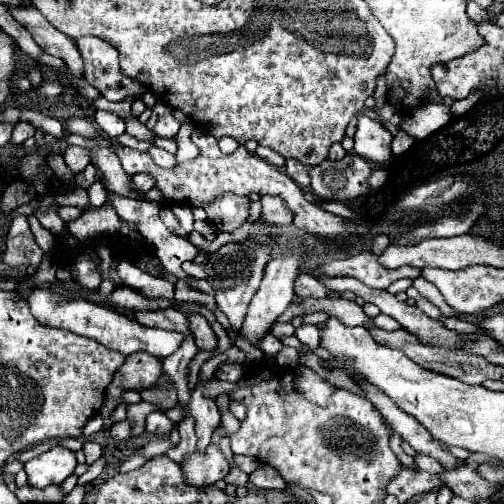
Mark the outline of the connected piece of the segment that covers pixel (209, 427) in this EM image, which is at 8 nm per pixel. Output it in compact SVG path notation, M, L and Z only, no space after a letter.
M197 383L197 387L191 393L191 401L189 401L189 411L195 419L199 451L205 451L205 447L211 443L211 435L221 421L221 413L219 413L215 399L205 395L205 385L207 383Z

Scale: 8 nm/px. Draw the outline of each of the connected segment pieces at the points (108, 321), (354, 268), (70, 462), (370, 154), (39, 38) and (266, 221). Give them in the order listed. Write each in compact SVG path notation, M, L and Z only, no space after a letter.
M33 289L31 295L29 295L29 307L31 307L31 313L45 325L51 325L51 327L61 327L61 329L67 329L67 331L73 331L77 335L83 335L83 337L89 337L89 339L95 339L99 341L101 345L105 345L107 349L111 351L119 351L121 355L131 355L131 353L137 353L137 351L147 351L149 355L157 357L157 359L165 359L169 357L171 353L175 353L181 343L185 341L185 335L183 333L177 333L177 331L165 331L165 329L151 329L151 327L143 327L139 325L135 319L111 309L111 307L105 307L105 305L99 305L99 303L93 303L93 301L87 301L87 299L73 299L73 301L61 301L57 295L53 295L51 291L41 291L41 289Z
M371 251L353 255L349 259L333 259L327 263L317 265L315 273L319 273L319 277L331 277L331 275L349 275L355 277L359 281L363 281L365 285L377 287L377 289L387 289L393 281L401 279L401 277L419 277L421 269L417 267L399 267L399 269L385 269L377 263L377 257Z
M55 445L49 451L29 459L25 463L25 473L29 477L31 487L45 489L49 485L59 485L69 475L73 475L75 465L77 465L75 453L61 445Z
M357 115L357 129L355 129L355 147L353 151L367 161L383 163L391 159L391 139L393 135L383 129L383 125L369 115Z
M11 7L11 13L21 25L27 27L27 31L33 35L33 39L41 45L45 53L63 59L73 75L85 73L81 53L77 51L73 39L57 31L35 7Z
M261 197L261 217L259 217L259 225L265 227L283 227L289 225L293 221L291 211L283 205L283 201L279 197Z

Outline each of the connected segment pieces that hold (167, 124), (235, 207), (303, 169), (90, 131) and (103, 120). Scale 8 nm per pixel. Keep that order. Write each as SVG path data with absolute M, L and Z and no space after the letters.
M163 115L163 117L159 117L159 121L157 121L157 125L155 125L153 131L155 131L155 135L159 135L159 137L171 139L171 137L175 137L177 131L179 131L179 121L177 121L173 115Z
M219 195L203 209L217 231L235 231L249 215L249 199L241 195Z
M285 159L285 173L293 179L293 181L297 181L297 185L299 187L309 187L309 169L311 167L307 167L307 165L301 165L299 161L295 161L295 159Z
M67 117L67 133L75 133L75 135L81 135L83 139L87 141L97 141L101 139L101 131L87 119L81 119L81 117Z
M97 111L95 113L95 121L100 129L103 129L107 133L107 137L111 139L117 139L119 135L125 133L125 123L121 117L117 117L115 113L109 113L109 111Z

